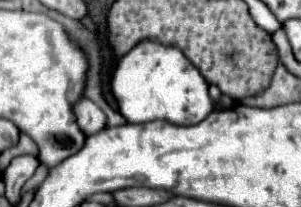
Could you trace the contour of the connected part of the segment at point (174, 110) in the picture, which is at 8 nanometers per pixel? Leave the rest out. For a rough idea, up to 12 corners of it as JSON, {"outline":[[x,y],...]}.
{"outline":[[138,42],[111,88],[136,124],[192,126],[216,108],[180,48]]}

